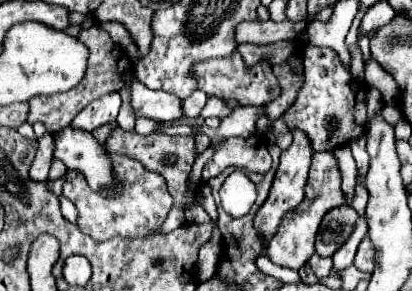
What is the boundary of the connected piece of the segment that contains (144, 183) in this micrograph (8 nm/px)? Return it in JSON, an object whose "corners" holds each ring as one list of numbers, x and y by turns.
{"corners":[[108,153,112,161,112,169,118,169,118,181,120,185,126,185,126,197,122,195,104,195,86,183,82,173,78,171,66,171,66,179,62,185,62,195,68,197,76,209,78,209,78,221,76,225,82,229,82,233,90,235,96,241,108,241,112,237,148,237,152,235,168,217,168,211,172,207,172,197,166,189,166,181,162,175,152,173,144,169,140,161,134,161,130,157,122,157,118,153]]}

